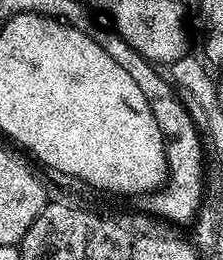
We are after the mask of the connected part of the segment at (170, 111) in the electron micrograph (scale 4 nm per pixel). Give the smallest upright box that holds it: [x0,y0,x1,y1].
[149,96,205,227]

